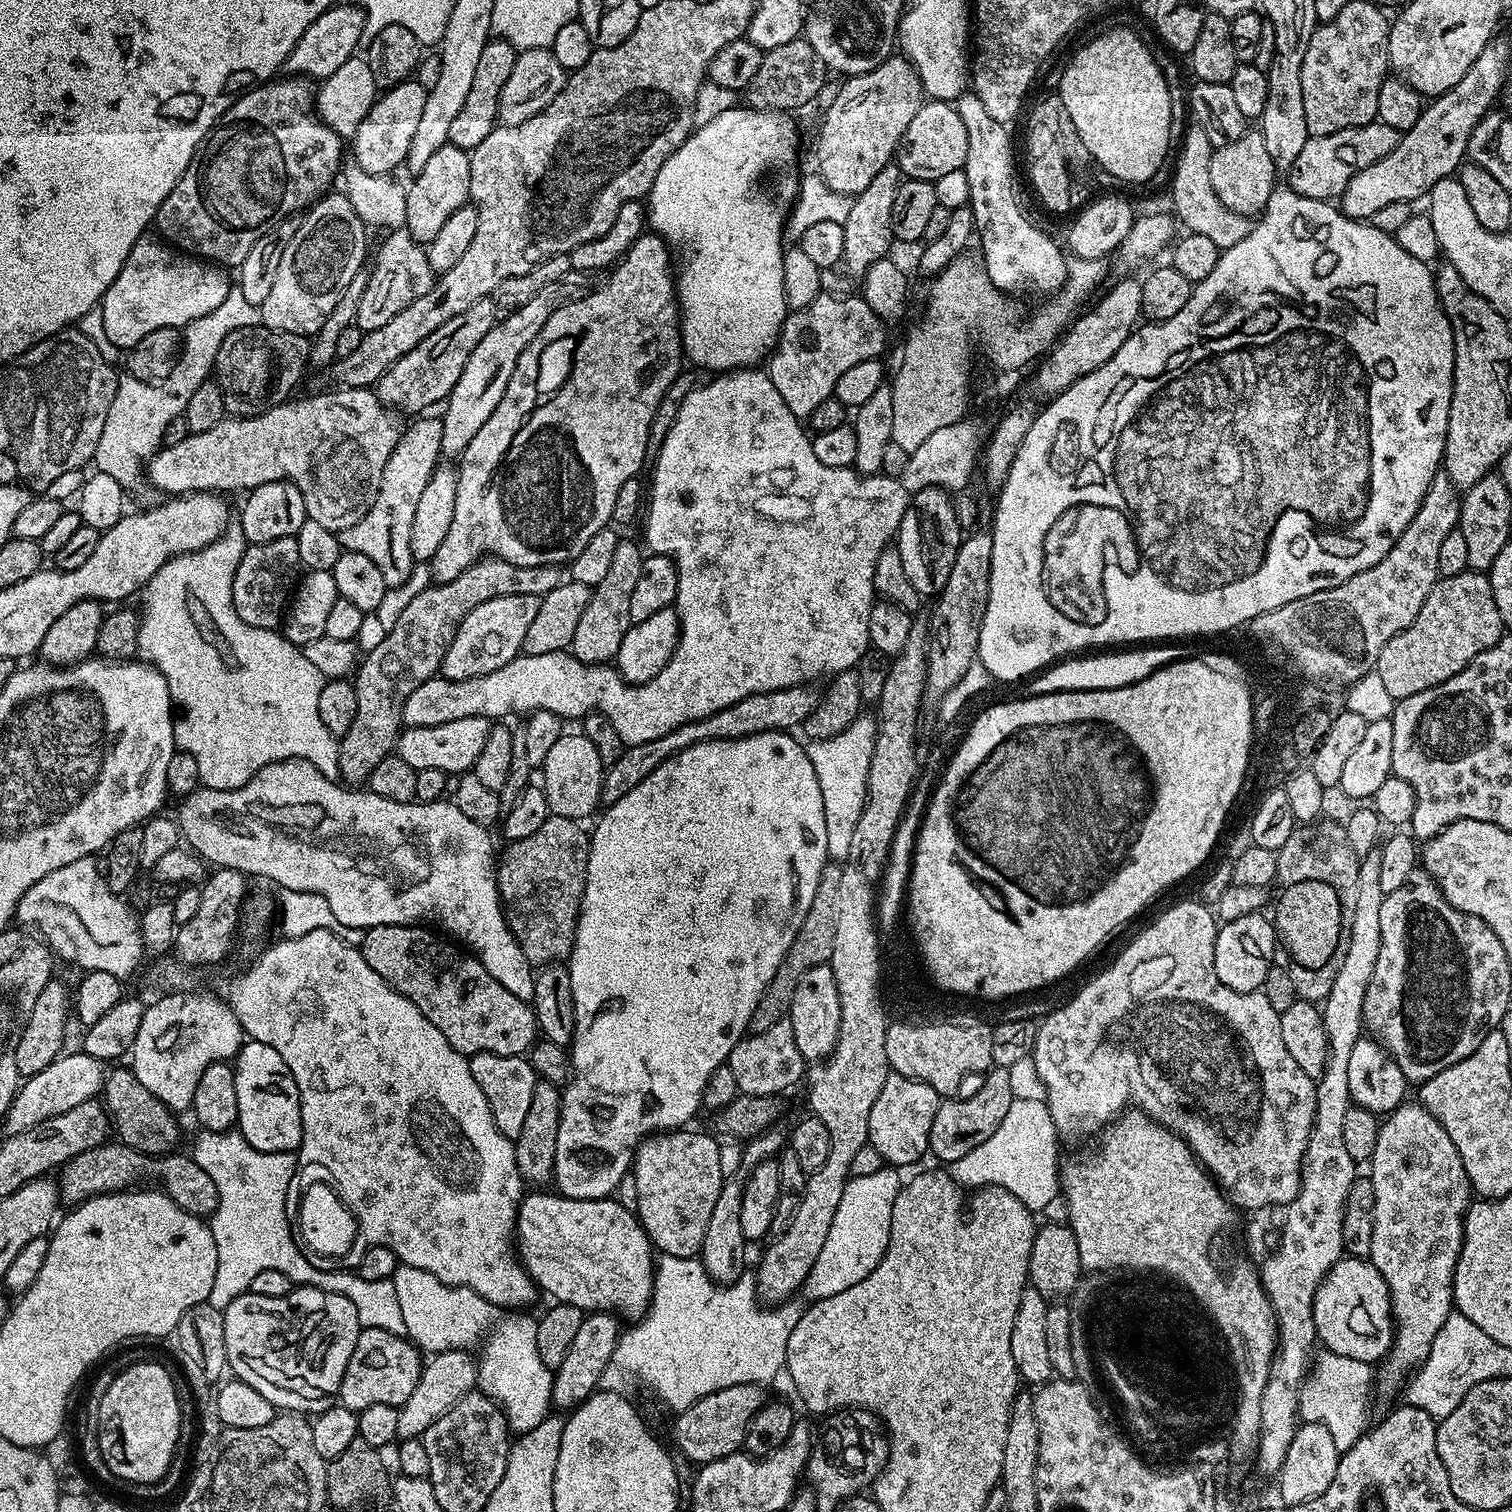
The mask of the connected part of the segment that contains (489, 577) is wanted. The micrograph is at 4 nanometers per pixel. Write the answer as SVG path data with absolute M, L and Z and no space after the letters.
M489 556L471 564L458 578L454 578L445 584L429 583L429 588L421 590L417 596L408 600L408 605L400 612L400 617L392 624L392 629L373 646L368 652L368 657L359 661L354 672L354 683L358 694L358 714L354 714L354 723L350 730L339 737L340 753L338 754L338 766L340 767L339 779L348 786L363 785L374 774L374 766L382 762L395 749L397 739L402 731L402 710L404 703L422 682L433 679L440 672L440 664L444 660L446 650L450 650L450 642L454 642L454 634L458 634L458 626L482 602L499 596L527 596L542 597L550 594L562 582L561 569L555 564L550 566L514 566L514 562L506 562L497 556Z

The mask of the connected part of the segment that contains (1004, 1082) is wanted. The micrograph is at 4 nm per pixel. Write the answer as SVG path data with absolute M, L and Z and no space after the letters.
M993 1067L980 1082L976 1092L969 1096L941 1099L934 1114L934 1126L930 1126L928 1150L933 1157L936 1155L945 1162L960 1160L964 1155L970 1154L974 1146L982 1146L982 1142L986 1142L986 1138L990 1138L990 1134L994 1134L994 1130L1002 1126L1002 1118L1006 1118L1006 1110L1010 1110L1014 1099L1008 1069Z

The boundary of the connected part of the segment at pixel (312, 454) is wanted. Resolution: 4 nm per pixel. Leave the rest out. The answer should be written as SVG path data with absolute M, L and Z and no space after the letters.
M340 386L335 390L337 392L320 392L317 396L310 397L309 400L296 400L297 398L292 398L283 404L268 408L265 412L259 412L257 416L225 418L218 422L218 426L210 426L210 430L193 432L186 438L182 438L182 442L174 442L174 446L163 446L148 461L146 465L146 480L148 476L149 482L158 491L168 492L164 494L183 494L186 492L229 494L228 492L240 491L240 493L243 493L245 490L262 486L266 482L289 480L291 484L298 486L298 490L302 494L302 502L306 502L308 519L318 522L321 526L326 526L326 530L339 534L342 530L346 530L350 526L357 524L368 513L370 506L374 506L374 502L378 498L378 490L382 486L382 470L386 466L386 462L390 462L390 454L394 454L394 446L398 446L402 423L400 424L399 420L401 417L393 409L389 408L388 405L383 404L372 388L346 388Z

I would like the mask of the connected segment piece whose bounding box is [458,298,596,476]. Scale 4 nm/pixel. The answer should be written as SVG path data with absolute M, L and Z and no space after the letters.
M578 298L578 302L570 302L566 306L562 306L562 310L554 310L554 314L550 314L549 320L546 321L546 326L542 326L542 330L538 330L538 338L534 338L534 342L530 342L530 346L526 346L526 350L522 350L522 354L518 358L518 366L514 366L514 374L510 374L506 394L502 394L502 402L498 402L494 414L490 414L490 418L486 418L482 430L478 430L478 434L474 434L470 446L466 446L463 456L459 457L458 471L463 476L490 476L498 458L506 450L512 434L516 432L516 428L520 426L522 418L526 416L526 412L530 410L530 406L534 402L534 382L536 382L536 370L538 370L536 364L538 364L538 354L540 354L542 346L550 344L550 340L554 340L558 336L578 332L584 324L590 324L592 318L596 318L596 316L586 314L586 312L588 312L588 308L584 308L584 298Z

